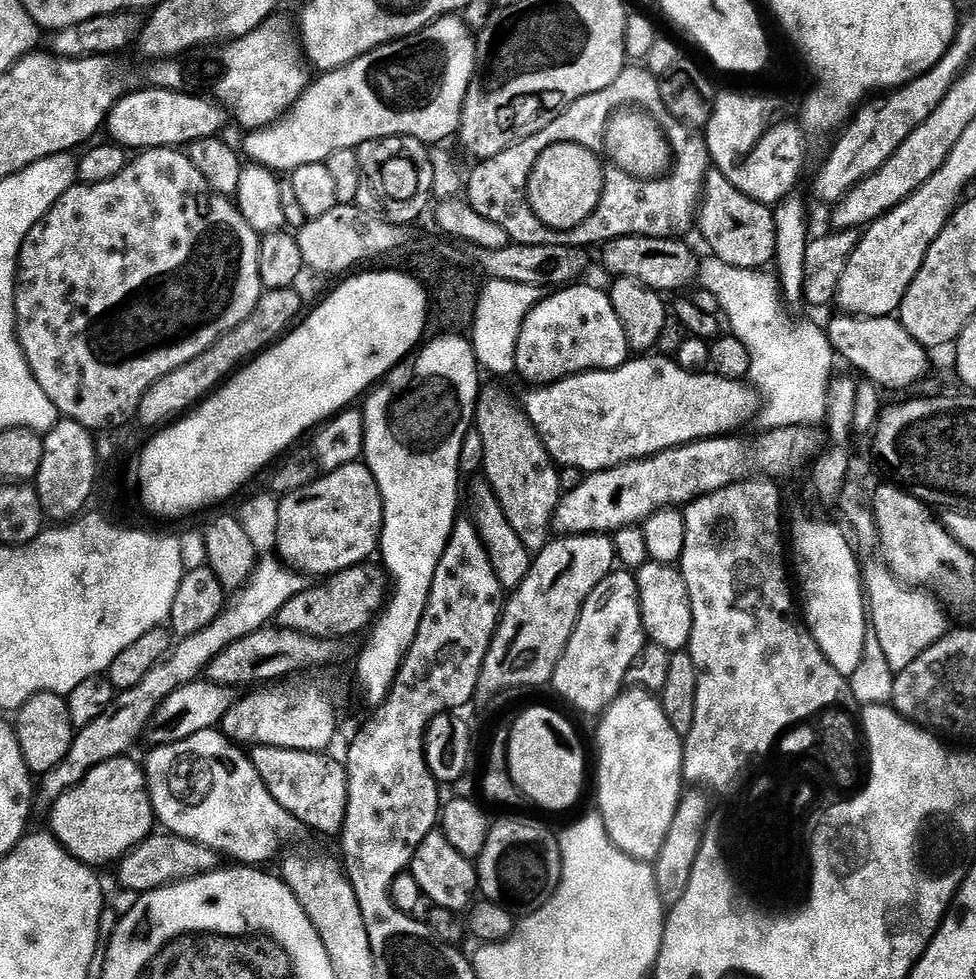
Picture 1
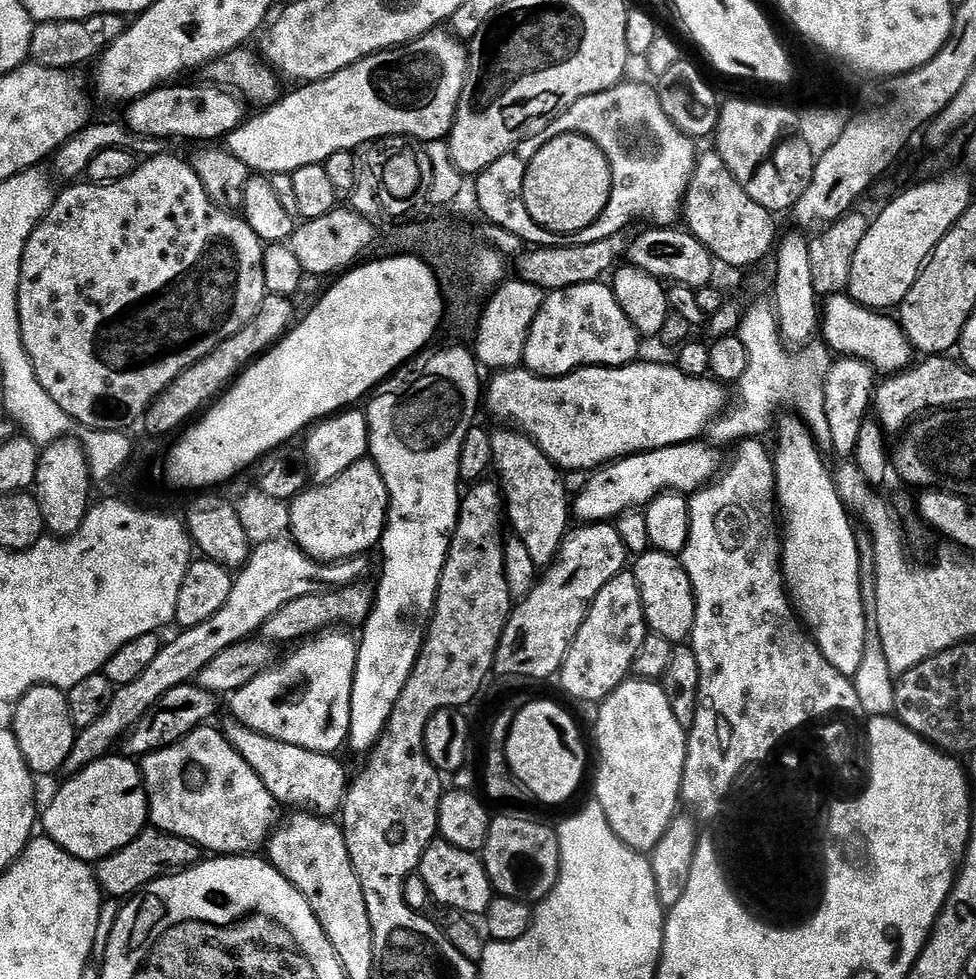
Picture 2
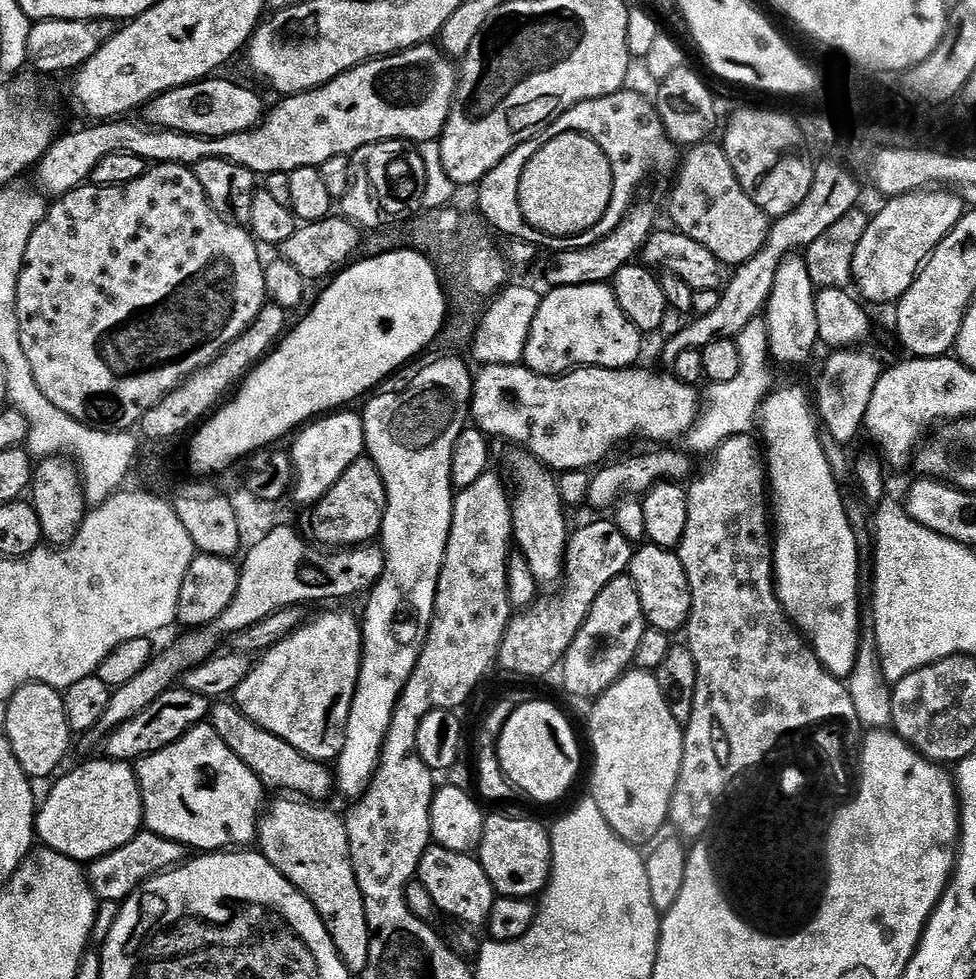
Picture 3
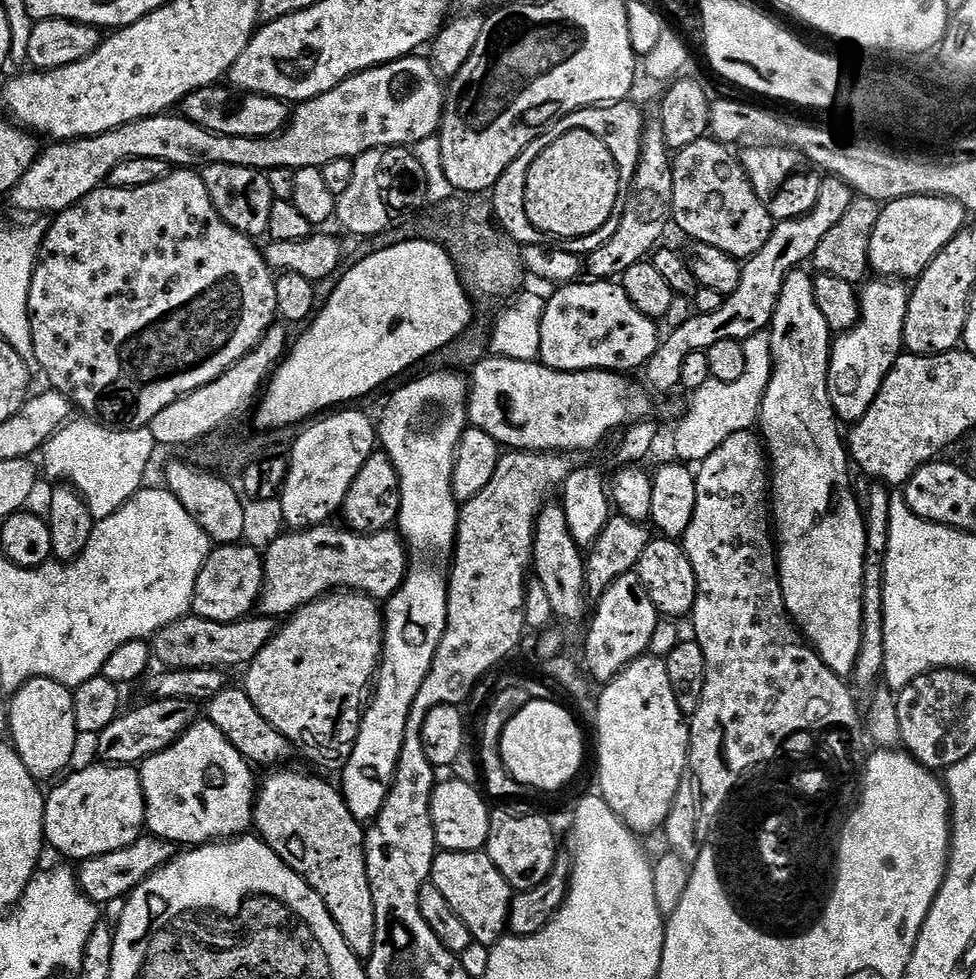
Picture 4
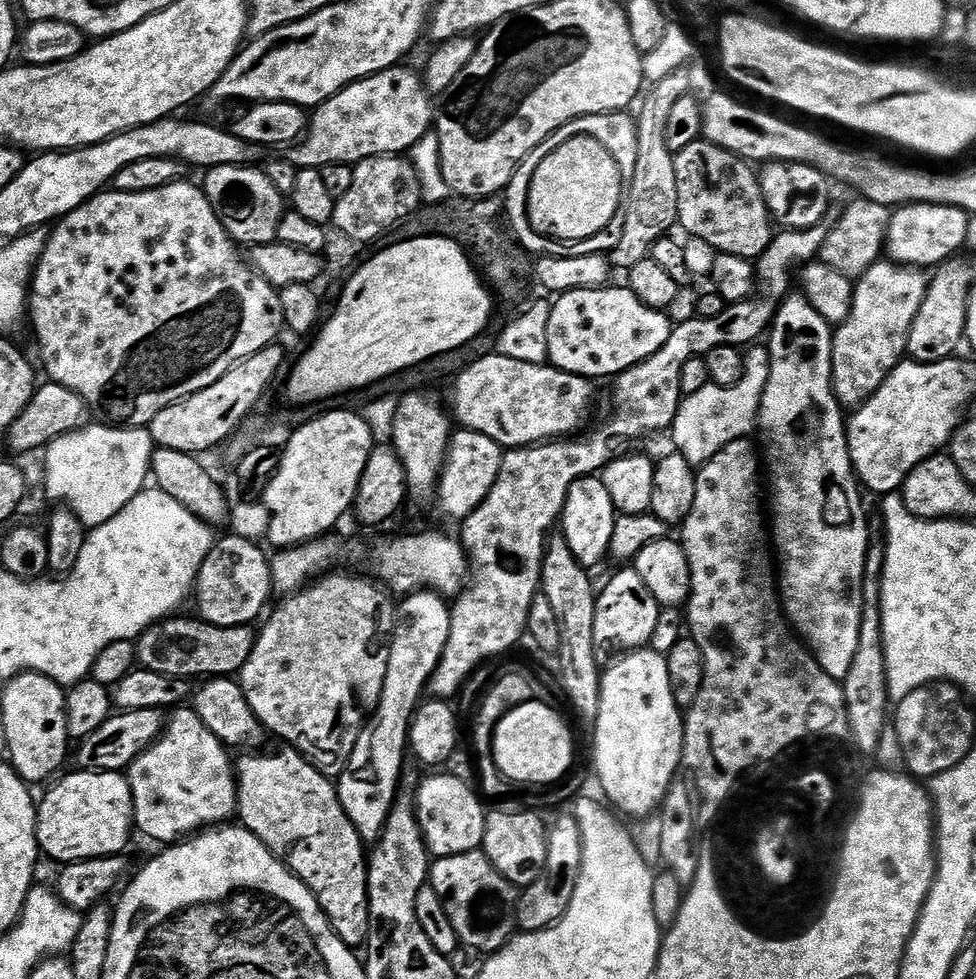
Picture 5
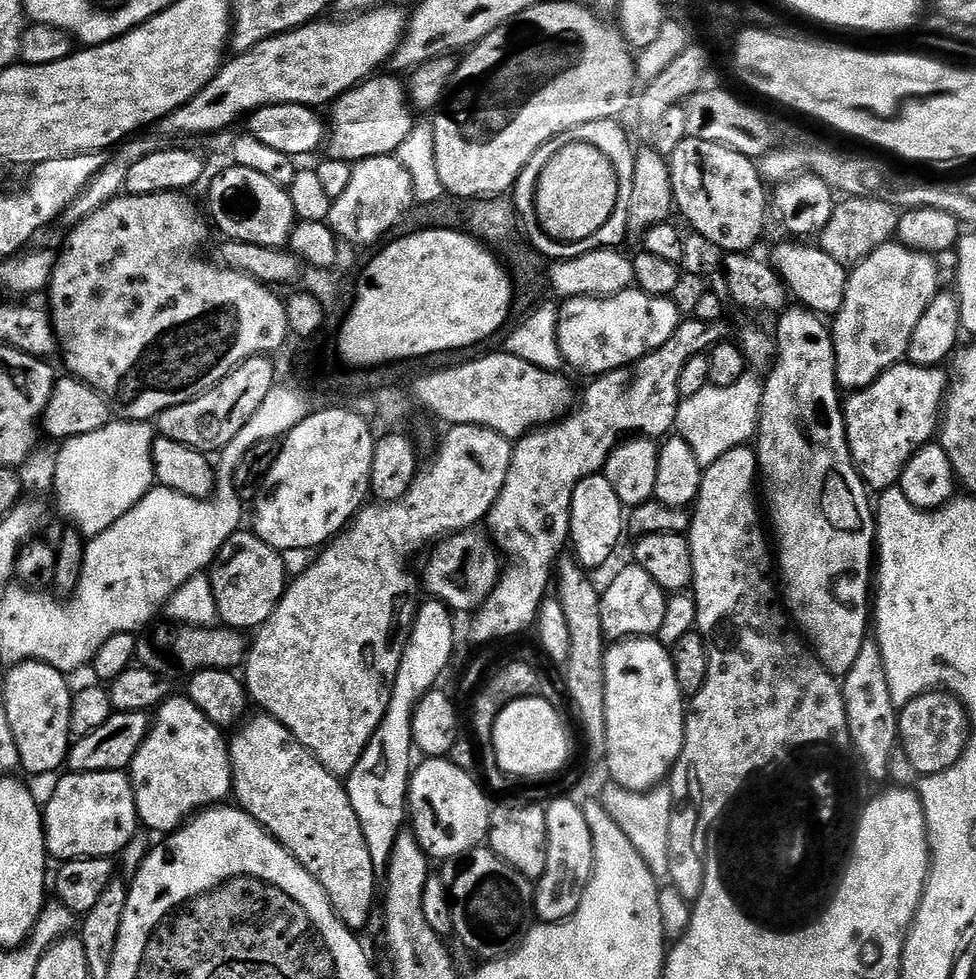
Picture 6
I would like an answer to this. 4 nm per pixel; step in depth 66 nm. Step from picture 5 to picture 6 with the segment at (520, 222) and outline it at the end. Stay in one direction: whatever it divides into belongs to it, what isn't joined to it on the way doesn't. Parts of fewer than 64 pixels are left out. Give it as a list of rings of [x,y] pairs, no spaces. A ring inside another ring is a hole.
[[[615,117],[610,119],[599,119],[596,122],[582,123],[580,126],[574,127],[572,130],[566,130],[563,134],[558,134],[557,138],[552,138],[550,142],[546,142],[545,146],[530,158],[530,162],[522,170],[522,174],[516,180],[516,184],[512,191],[512,201],[519,215],[524,213],[533,213],[536,207],[536,190],[538,178],[541,177],[542,170],[545,169],[546,163],[554,158],[554,154],[558,154],[558,150],[565,149],[568,145],[590,145],[600,150],[606,158],[610,159],[611,165],[614,166],[615,174],[618,176],[618,202],[616,203],[615,212],[612,213],[607,220],[606,226],[602,226],[598,230],[597,235],[591,235],[588,239],[579,240],[577,243],[562,243],[560,241],[541,240],[535,243],[535,249],[540,255],[550,260],[566,260],[576,256],[583,255],[590,251],[613,249],[621,247],[620,245],[628,238],[628,222],[630,197],[634,190],[634,166],[636,165],[636,152],[632,148],[630,140],[625,130],[618,124],[620,123]]]

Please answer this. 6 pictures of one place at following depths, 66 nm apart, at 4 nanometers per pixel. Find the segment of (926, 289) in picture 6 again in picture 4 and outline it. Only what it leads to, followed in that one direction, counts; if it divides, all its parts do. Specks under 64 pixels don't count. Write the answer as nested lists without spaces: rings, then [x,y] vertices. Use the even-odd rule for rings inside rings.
[[[876,278],[873,284],[865,283],[860,298],[860,320],[848,332],[841,332],[835,337],[830,348],[828,362],[828,393],[832,408],[836,411],[837,421],[851,426],[858,423],[870,410],[874,398],[878,398],[878,390],[882,382],[896,365],[896,359],[905,351],[903,327],[906,325],[906,310],[908,309],[909,289],[895,279]]]

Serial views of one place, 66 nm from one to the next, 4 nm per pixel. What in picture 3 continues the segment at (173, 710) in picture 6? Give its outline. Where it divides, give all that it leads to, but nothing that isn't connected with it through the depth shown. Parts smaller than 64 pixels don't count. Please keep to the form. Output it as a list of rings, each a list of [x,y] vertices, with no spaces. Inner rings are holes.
[[[202,723],[192,728],[178,742],[151,752],[135,765],[135,770],[144,803],[147,831],[183,844],[185,849],[197,848],[195,851],[200,854],[236,850],[251,845],[248,843],[257,839],[262,809],[266,804],[265,785],[260,783],[254,770],[250,770],[250,766],[246,766],[246,762],[242,762],[242,758],[238,758],[238,754],[234,754],[226,742],[222,742],[211,723]]]

